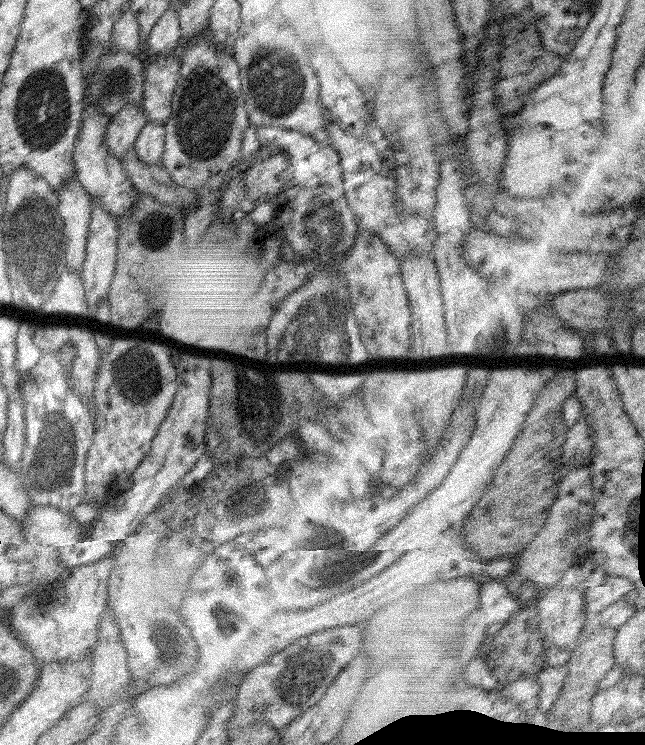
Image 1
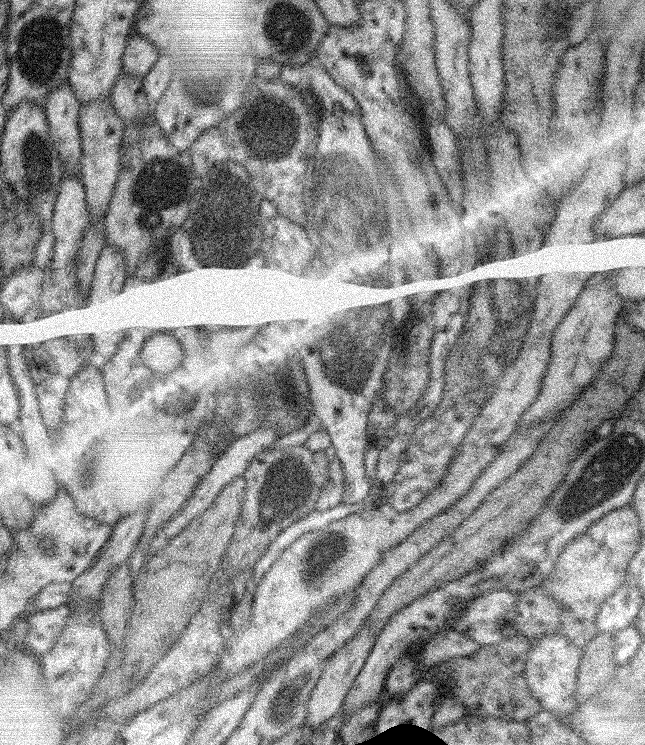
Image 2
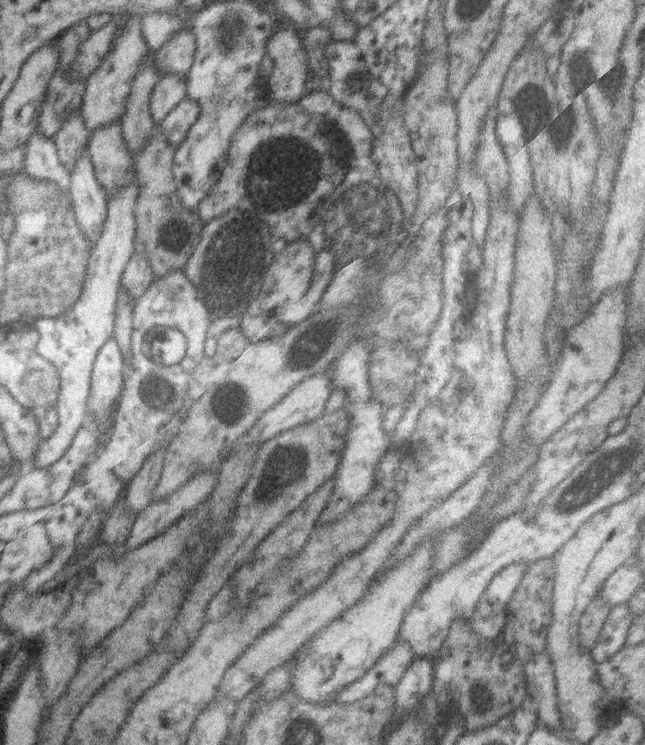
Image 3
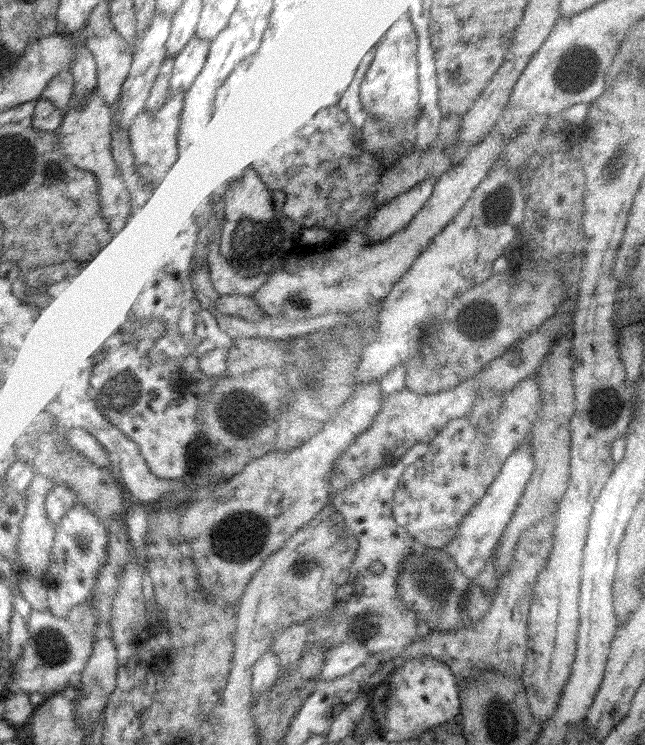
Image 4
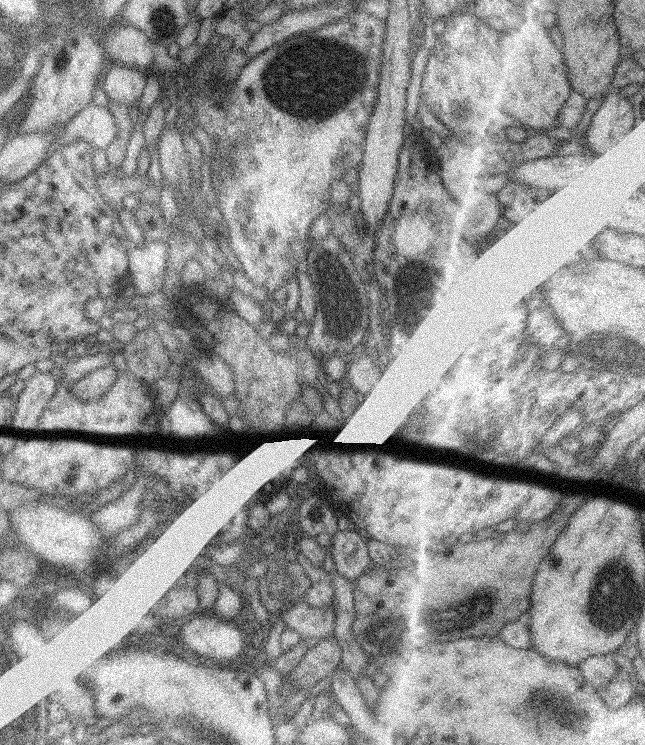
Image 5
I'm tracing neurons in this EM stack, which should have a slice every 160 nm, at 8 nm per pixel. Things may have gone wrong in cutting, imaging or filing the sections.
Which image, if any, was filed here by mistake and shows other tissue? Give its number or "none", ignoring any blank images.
5

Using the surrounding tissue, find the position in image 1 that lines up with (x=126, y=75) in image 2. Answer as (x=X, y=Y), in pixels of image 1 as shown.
(x=126, y=128)

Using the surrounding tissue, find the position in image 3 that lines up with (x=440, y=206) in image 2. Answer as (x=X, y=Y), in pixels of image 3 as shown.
(x=443, y=200)

